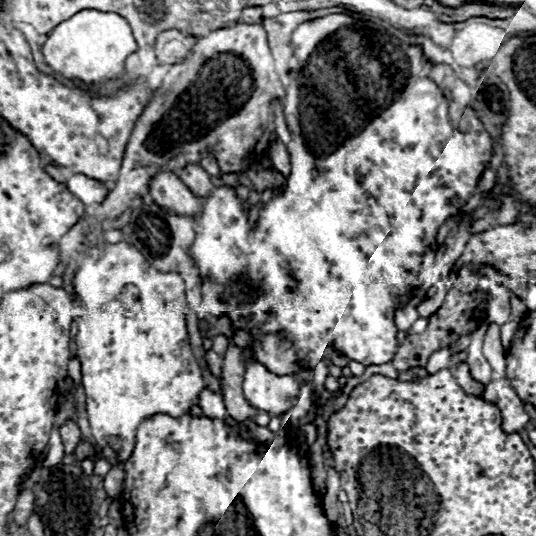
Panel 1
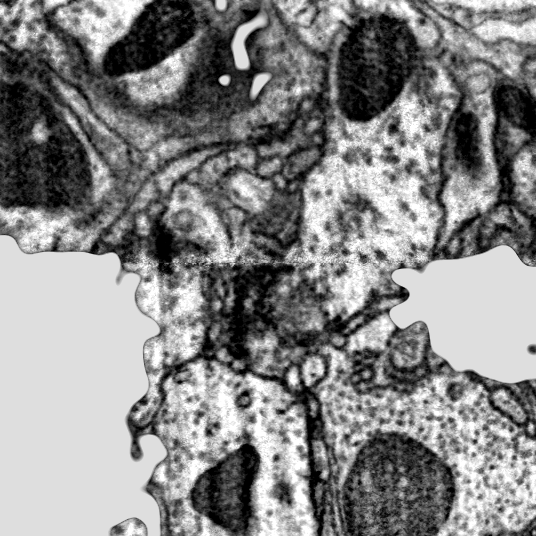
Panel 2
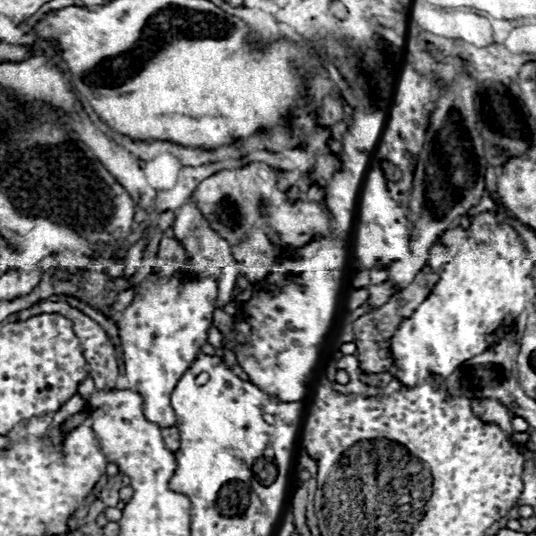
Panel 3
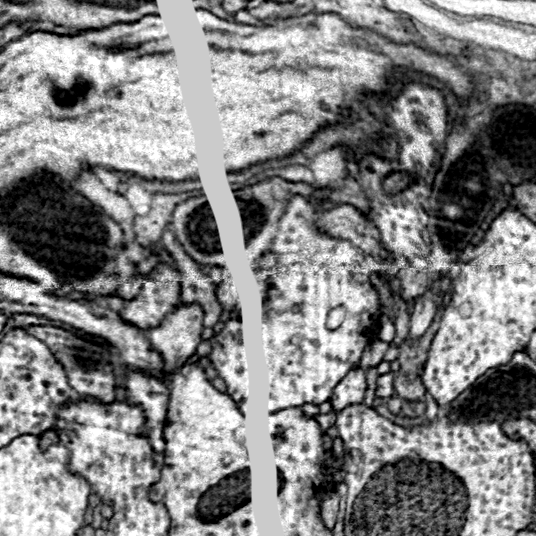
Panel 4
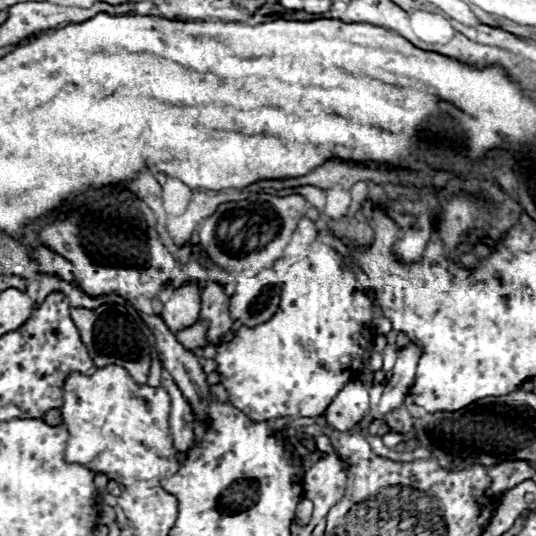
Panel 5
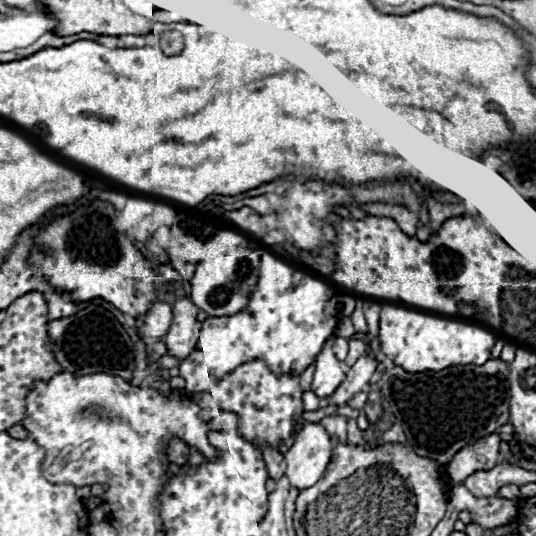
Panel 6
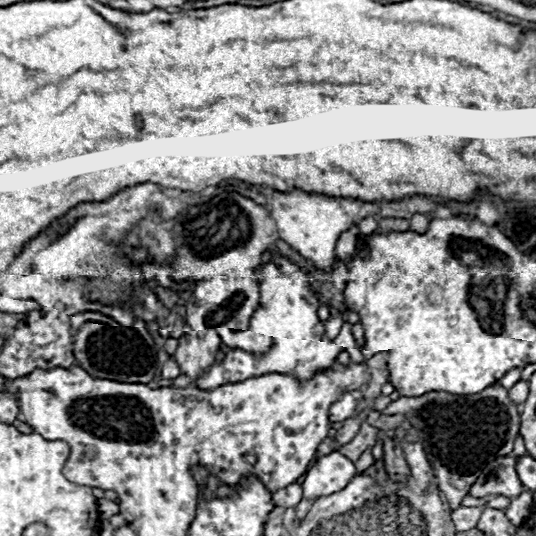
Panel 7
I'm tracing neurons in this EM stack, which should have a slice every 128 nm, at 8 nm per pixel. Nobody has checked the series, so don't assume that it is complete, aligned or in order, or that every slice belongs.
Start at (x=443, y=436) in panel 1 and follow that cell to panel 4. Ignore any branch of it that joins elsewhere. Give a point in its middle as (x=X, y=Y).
(x=441, y=495)

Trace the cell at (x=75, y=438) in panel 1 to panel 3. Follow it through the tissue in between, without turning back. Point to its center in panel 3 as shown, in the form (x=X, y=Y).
(x=99, y=352)

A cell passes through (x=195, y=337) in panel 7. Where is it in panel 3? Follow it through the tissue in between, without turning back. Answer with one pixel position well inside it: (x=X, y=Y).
(x=212, y=257)

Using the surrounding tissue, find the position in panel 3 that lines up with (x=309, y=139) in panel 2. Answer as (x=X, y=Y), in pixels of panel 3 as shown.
(x=321, y=143)

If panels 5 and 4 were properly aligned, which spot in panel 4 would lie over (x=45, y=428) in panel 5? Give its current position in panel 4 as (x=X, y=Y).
(x=28, y=449)

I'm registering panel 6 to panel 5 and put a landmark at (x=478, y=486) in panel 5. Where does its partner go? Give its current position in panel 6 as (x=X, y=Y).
(x=454, y=455)

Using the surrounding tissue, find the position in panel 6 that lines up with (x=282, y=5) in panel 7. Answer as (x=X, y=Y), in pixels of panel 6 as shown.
(x=297, y=1)

